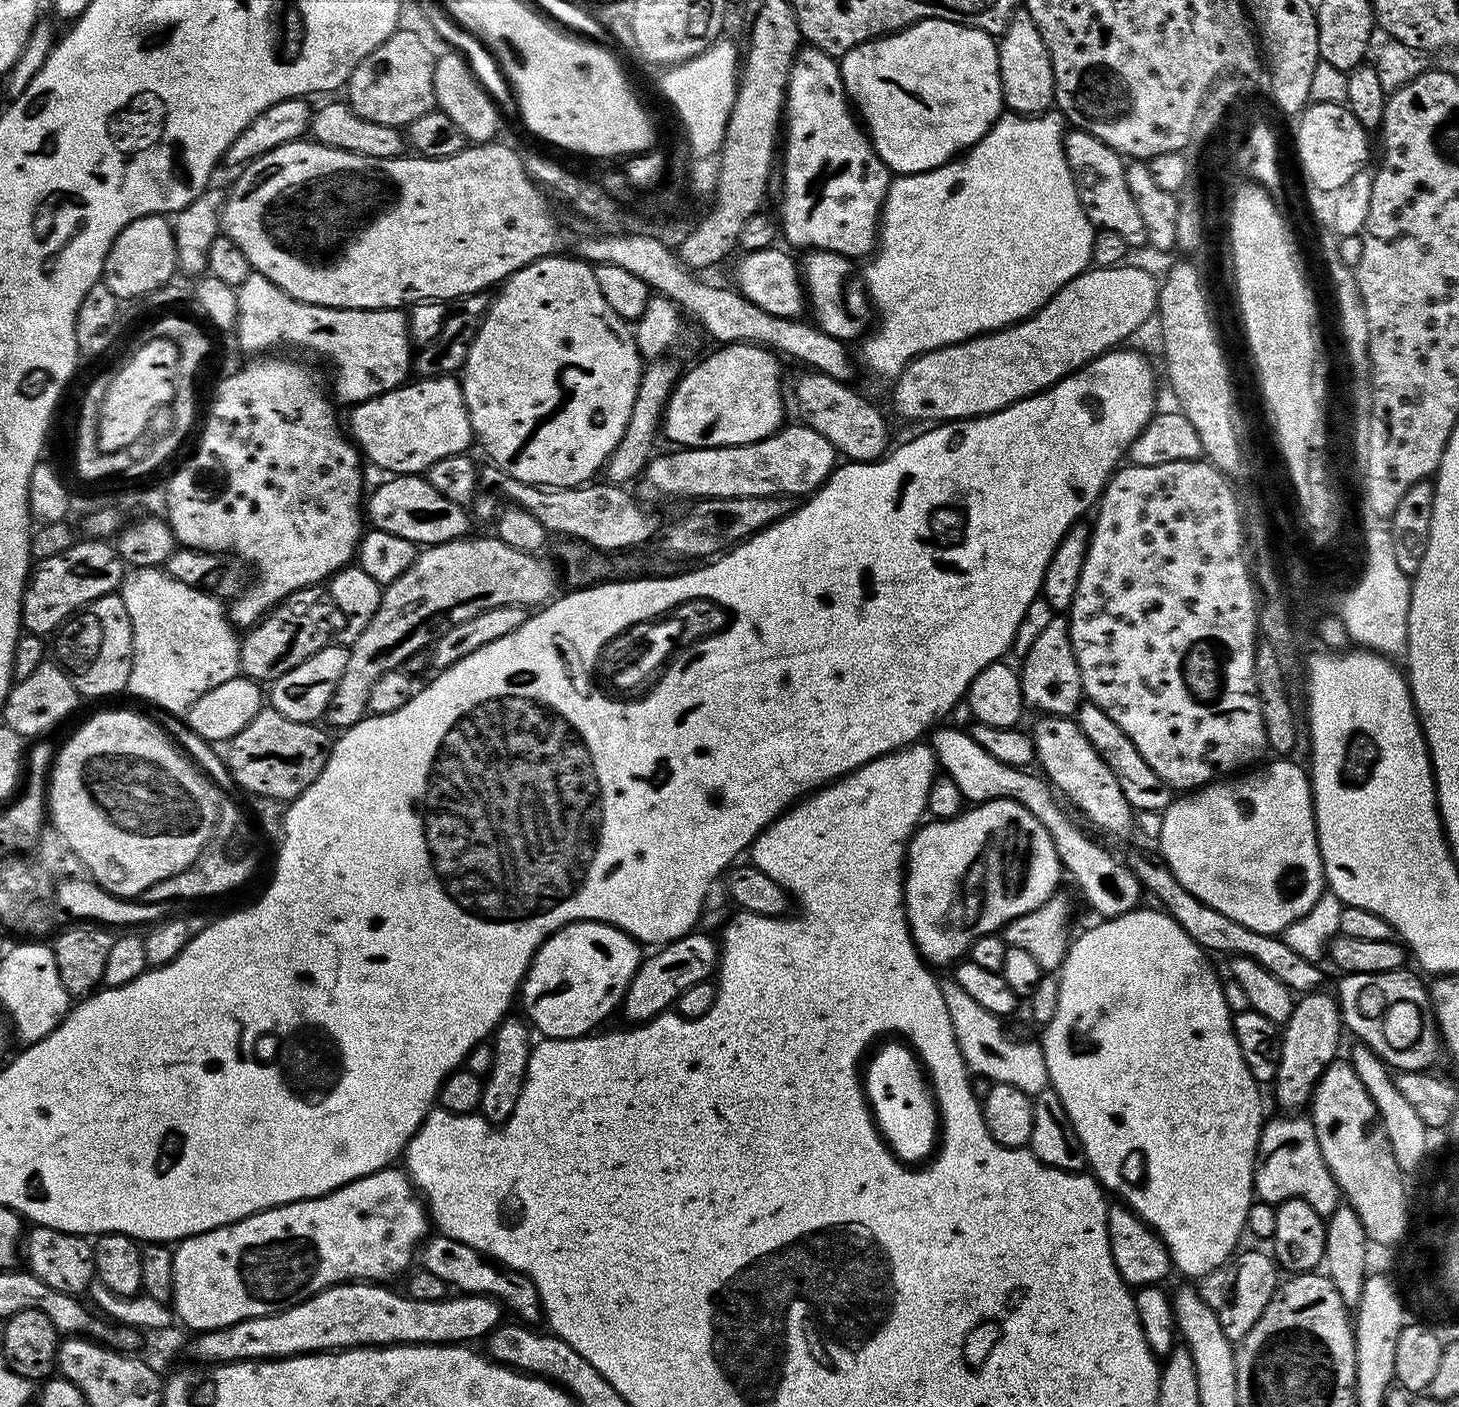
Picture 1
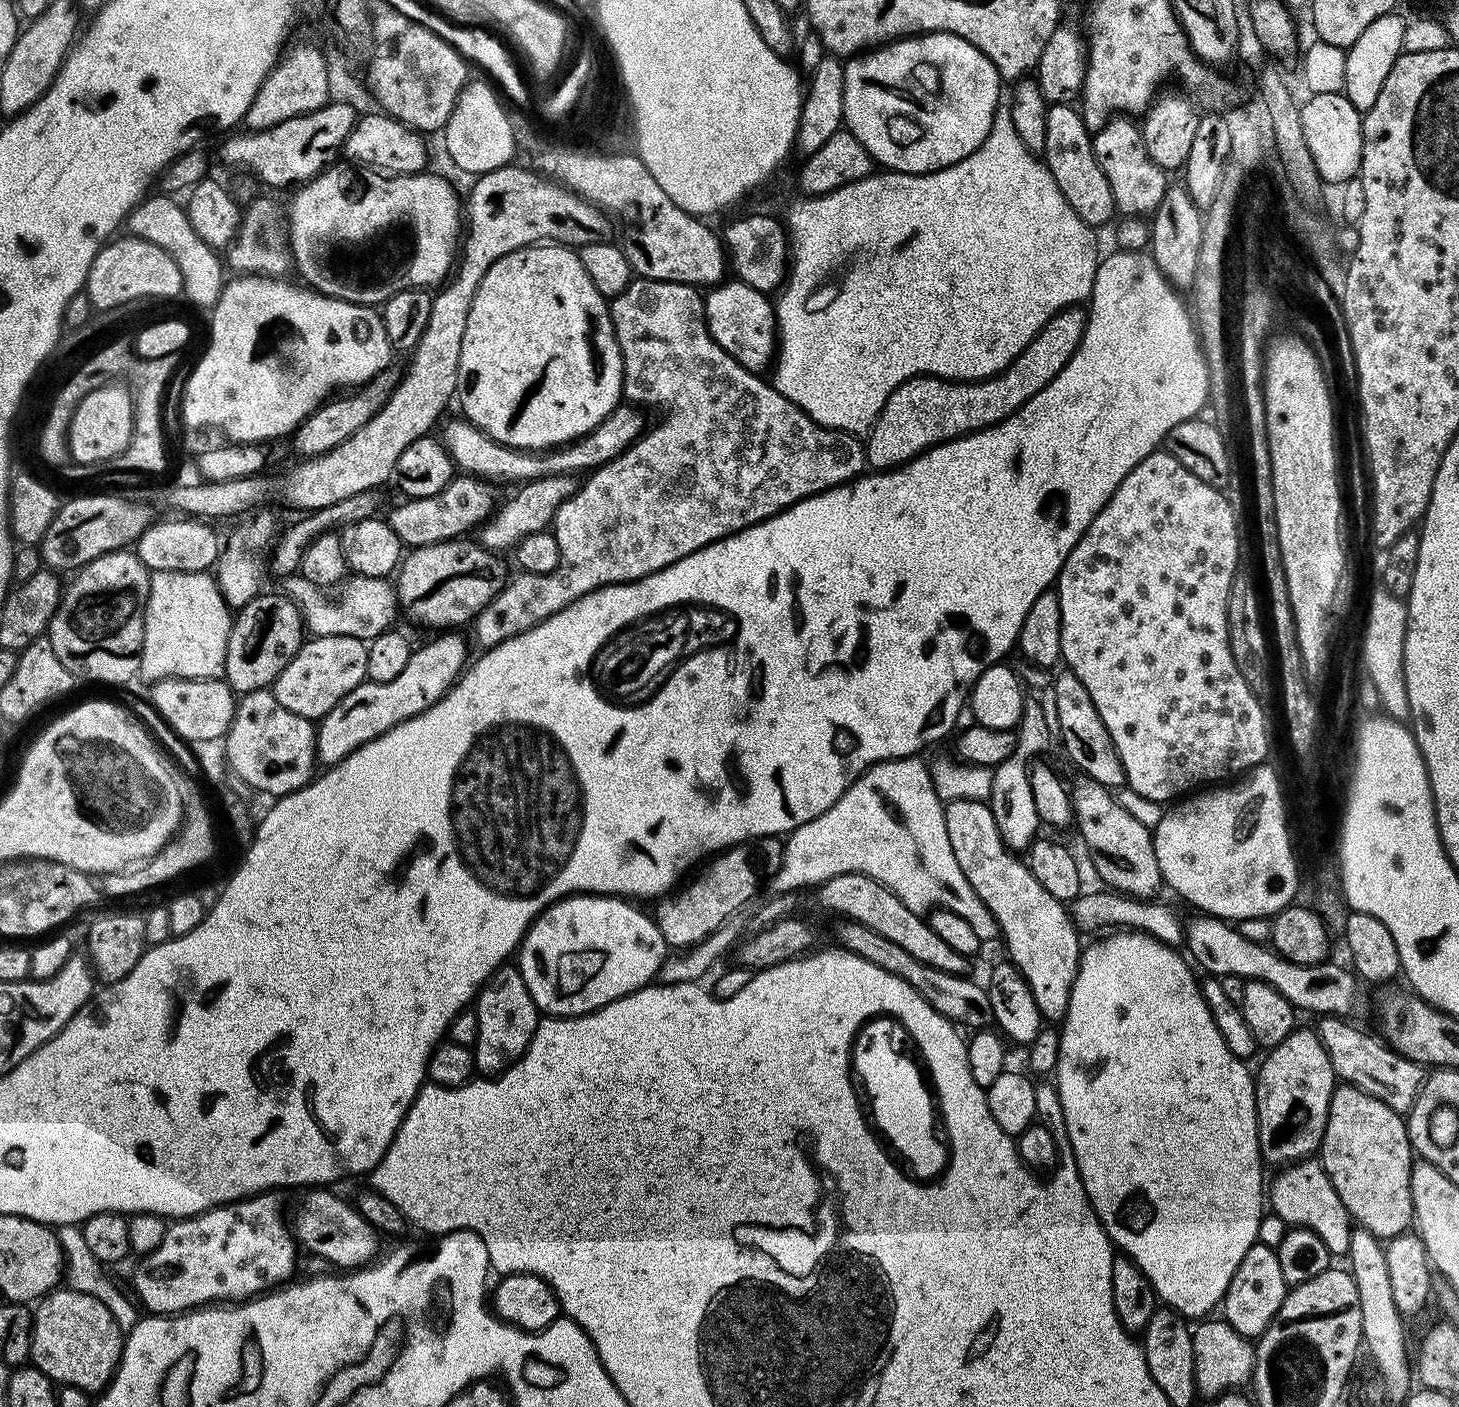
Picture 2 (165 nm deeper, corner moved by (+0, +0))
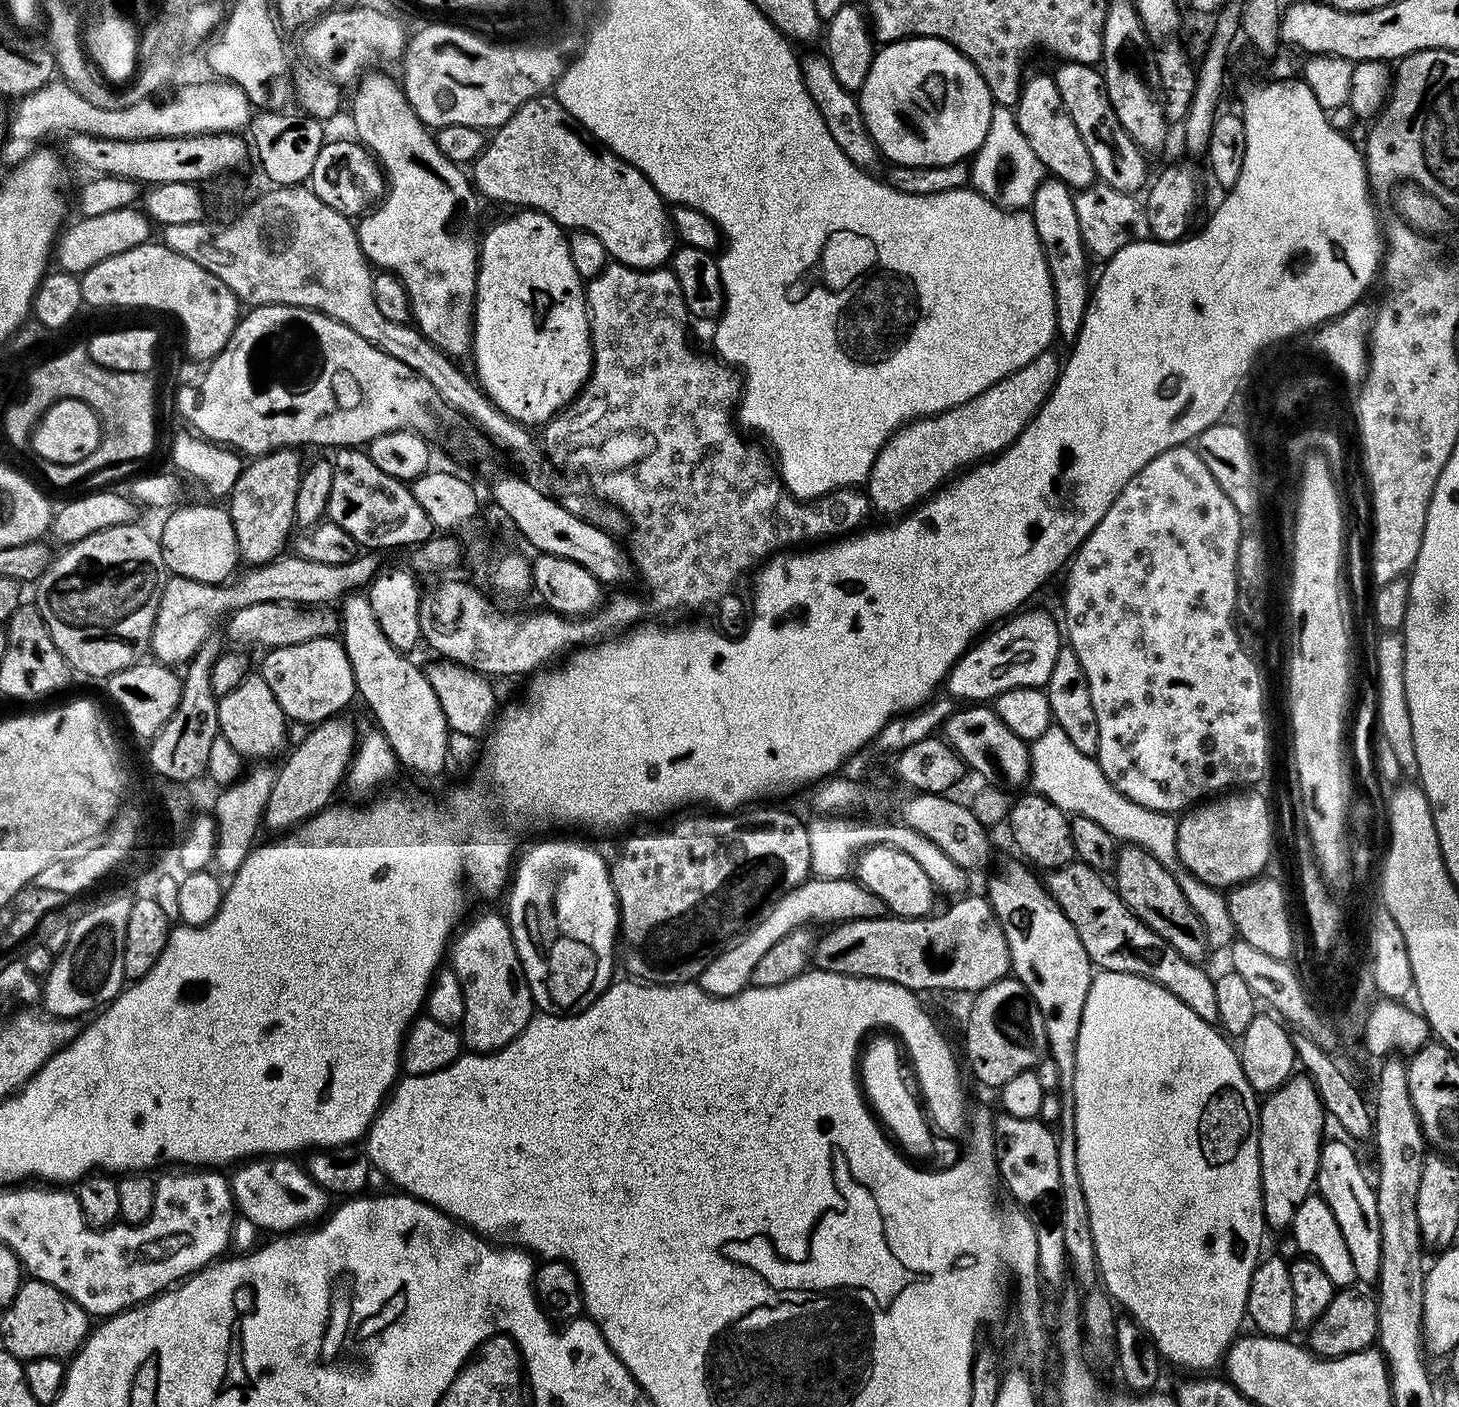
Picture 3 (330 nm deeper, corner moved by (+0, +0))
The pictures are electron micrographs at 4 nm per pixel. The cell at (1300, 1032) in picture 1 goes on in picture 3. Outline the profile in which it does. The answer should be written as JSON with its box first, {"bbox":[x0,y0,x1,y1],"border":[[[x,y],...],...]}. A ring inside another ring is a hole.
{"bbox":[1260,1074,1326,1234],"border":[[[1293,1074],[1282,1086],[1267,1093],[1260,1104],[1260,1185],[1264,1223],[1277,1234],[1291,1229],[1302,1202],[1313,1195],[1316,1171],[1320,1165],[1320,1150],[1325,1139],[1324,1120],[1326,1121],[1324,1104],[1320,1100],[1315,1082],[1307,1074]]]}

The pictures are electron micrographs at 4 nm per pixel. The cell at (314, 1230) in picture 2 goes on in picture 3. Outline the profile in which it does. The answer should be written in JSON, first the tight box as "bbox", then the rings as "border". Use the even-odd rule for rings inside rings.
{"bbox":[231,1156,330,1234],"border":[[[261,1156],[241,1163],[233,1171],[237,1172],[231,1173],[232,1199],[239,1215],[243,1219],[245,1216],[254,1227],[265,1228],[266,1231],[272,1232],[271,1234],[287,1234],[307,1229],[325,1219],[330,1208],[330,1203],[328,1204],[329,1193],[323,1192],[314,1182],[314,1178],[310,1178],[310,1174],[305,1172],[299,1163],[295,1164],[292,1160],[295,1159],[288,1156]]]}

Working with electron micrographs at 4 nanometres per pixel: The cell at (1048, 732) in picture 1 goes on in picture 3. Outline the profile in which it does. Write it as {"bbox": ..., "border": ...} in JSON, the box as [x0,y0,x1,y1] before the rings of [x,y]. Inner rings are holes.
{"bbox":[1115,844,1210,964],"border":[[[1136,844],[1121,847],[1115,853],[1116,893],[1124,900],[1124,904],[1138,917],[1143,924],[1150,926],[1154,934],[1166,938],[1182,958],[1195,964],[1201,963],[1204,955],[1210,952],[1208,947],[1208,931],[1202,926],[1198,914],[1190,910],[1190,902],[1186,902],[1186,894],[1178,886],[1173,869],[1158,862],[1158,858],[1150,855],[1145,848]]]}

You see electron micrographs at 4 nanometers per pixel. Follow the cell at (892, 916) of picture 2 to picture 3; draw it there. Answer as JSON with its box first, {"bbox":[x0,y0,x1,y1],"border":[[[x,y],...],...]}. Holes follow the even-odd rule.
{"bbox":[698,878,885,996],"border":[[[809,878],[802,886],[790,890],[785,896],[775,901],[743,936],[729,944],[724,951],[719,952],[714,962],[710,962],[706,970],[702,970],[698,981],[699,986],[702,991],[711,996],[737,996],[751,985],[751,975],[762,954],[770,950],[775,943],[782,941],[782,938],[786,938],[786,934],[798,928],[808,928],[813,926],[812,924],[832,926],[843,921],[878,919],[883,917],[885,912],[882,898],[863,888],[860,881],[855,878],[842,880]]]}

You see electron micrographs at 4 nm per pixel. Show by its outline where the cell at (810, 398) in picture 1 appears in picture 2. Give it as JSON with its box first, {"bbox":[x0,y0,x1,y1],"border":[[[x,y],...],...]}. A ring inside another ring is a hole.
{"bbox":[704,279,778,374],"border":[[[727,279],[705,293],[704,317],[712,340],[744,369],[760,374],[767,364],[769,367],[776,352],[778,329],[775,305],[765,293],[746,286],[741,280]]]}

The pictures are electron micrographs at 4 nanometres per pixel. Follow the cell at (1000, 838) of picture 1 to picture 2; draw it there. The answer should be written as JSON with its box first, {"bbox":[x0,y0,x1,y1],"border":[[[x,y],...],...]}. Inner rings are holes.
{"bbox":[988,694,1054,852],"border":[[[1026,694],[1023,698],[1022,718],[1016,727],[1017,746],[1006,760],[993,767],[988,804],[1003,840],[1014,852],[1027,851],[1039,833],[1037,830],[1040,829],[1041,821],[1032,796],[1029,769],[1030,763],[1036,758],[1034,756],[1049,748],[1050,740],[1054,738],[1050,730],[1052,731],[1050,716],[1049,713],[1047,716],[1043,704],[1038,697]]]}

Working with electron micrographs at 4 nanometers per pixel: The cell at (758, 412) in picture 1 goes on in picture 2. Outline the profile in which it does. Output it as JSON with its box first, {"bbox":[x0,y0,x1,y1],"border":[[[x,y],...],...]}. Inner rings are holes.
{"bbox":[442,406,646,482],"border":[[[620,406],[611,412],[603,422],[592,432],[585,434],[584,439],[574,440],[555,450],[541,452],[520,452],[517,448],[507,448],[494,442],[485,432],[479,432],[474,425],[463,418],[452,420],[444,428],[442,443],[452,458],[453,465],[461,473],[478,476],[482,480],[497,482],[496,480],[518,480],[527,482],[540,479],[548,475],[566,475],[587,473],[608,464],[618,458],[624,449],[630,447],[635,440],[639,440],[646,431],[644,424],[645,413],[636,406]]]}

